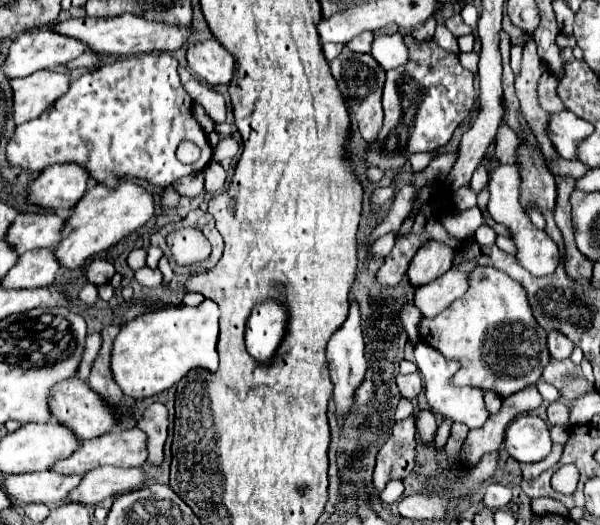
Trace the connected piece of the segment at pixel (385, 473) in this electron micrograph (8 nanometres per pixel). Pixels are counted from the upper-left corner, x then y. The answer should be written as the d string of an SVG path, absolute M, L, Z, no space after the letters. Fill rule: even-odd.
M414 415L398 421L392 429L392 437L382 445L376 457L374 467L374 487L382 491L390 479L404 479L410 475L414 467L414 453L416 453L416 419Z

